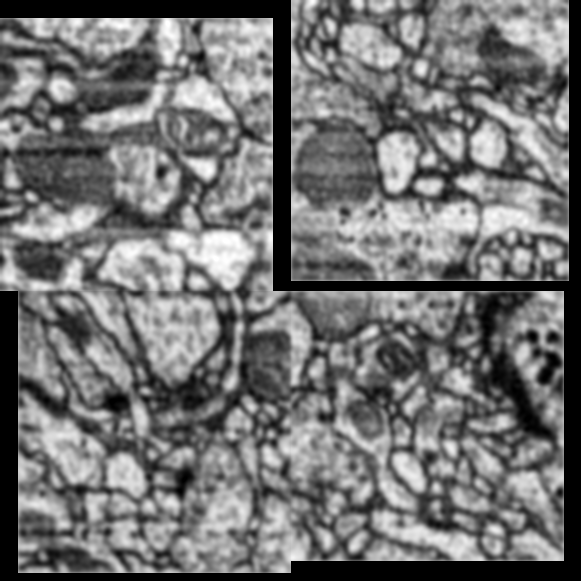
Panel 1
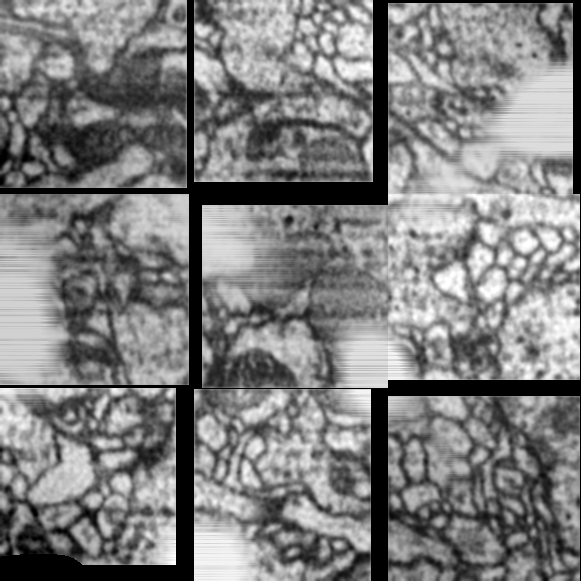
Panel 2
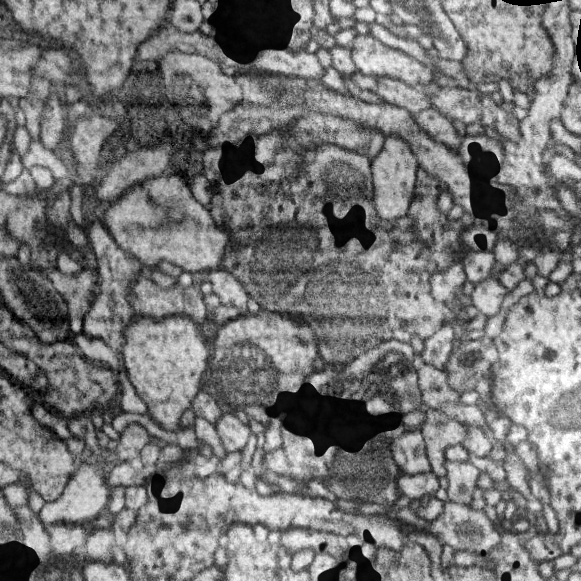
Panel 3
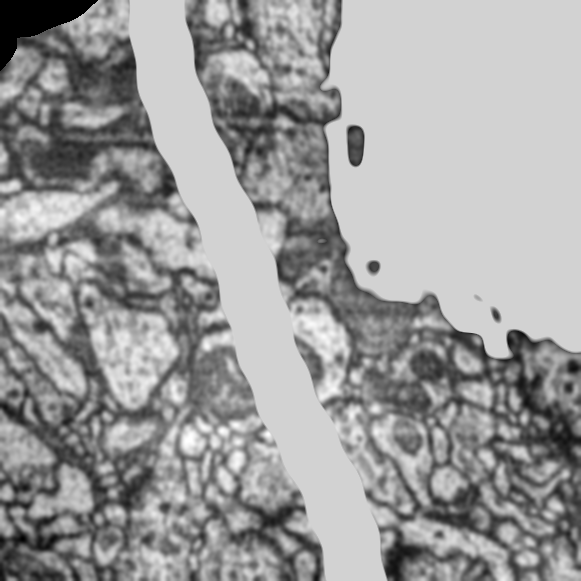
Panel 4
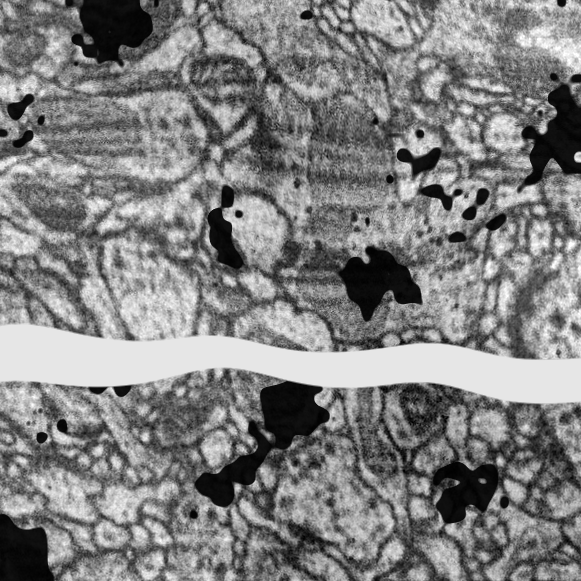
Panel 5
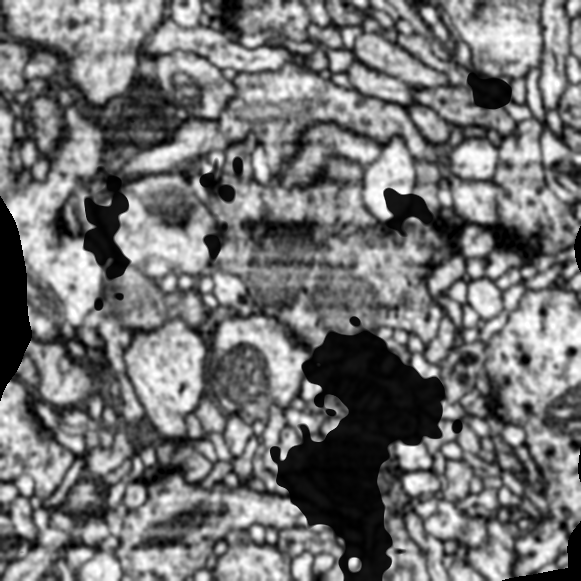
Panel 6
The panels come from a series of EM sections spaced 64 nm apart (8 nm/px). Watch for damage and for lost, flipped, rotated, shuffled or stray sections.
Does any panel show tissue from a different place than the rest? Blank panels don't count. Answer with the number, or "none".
none

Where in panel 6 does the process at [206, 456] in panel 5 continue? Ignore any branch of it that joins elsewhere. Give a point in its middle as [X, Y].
[237, 435]

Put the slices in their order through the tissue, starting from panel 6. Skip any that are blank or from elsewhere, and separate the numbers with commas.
6, 3, 2, 4, 1, 5

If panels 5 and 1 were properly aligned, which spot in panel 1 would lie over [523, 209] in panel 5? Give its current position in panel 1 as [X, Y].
[509, 234]

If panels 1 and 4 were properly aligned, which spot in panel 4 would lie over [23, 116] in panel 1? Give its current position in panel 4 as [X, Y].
[20, 105]

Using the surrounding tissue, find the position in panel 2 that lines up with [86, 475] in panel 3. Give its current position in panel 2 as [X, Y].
[68, 459]

